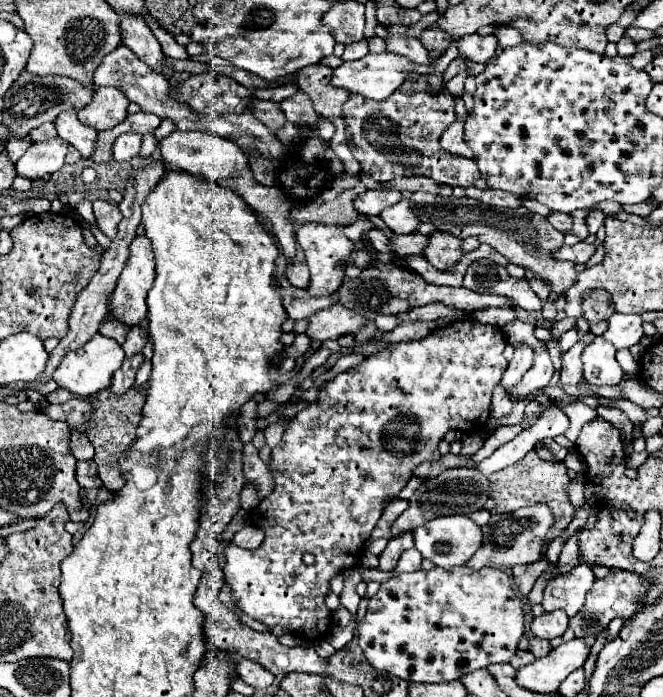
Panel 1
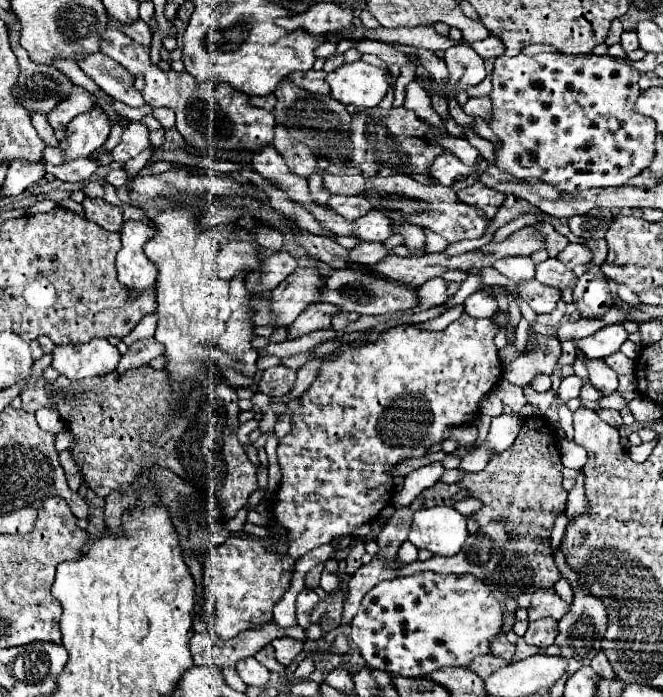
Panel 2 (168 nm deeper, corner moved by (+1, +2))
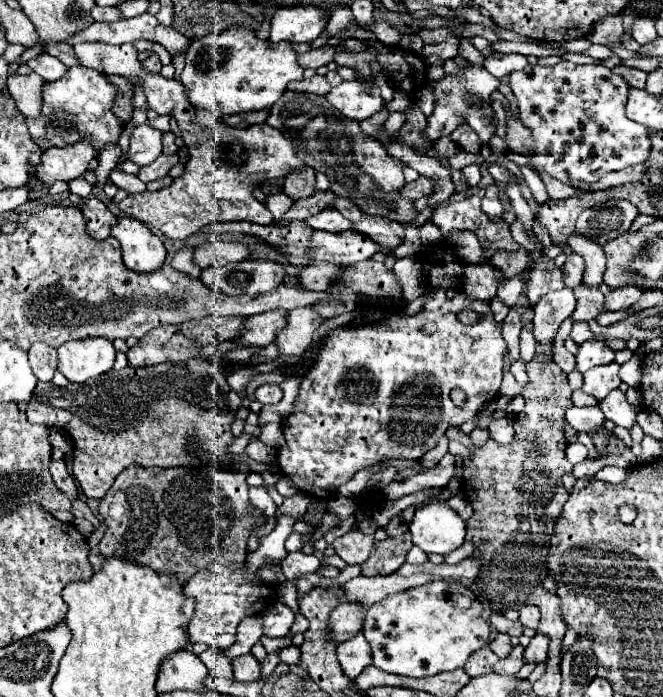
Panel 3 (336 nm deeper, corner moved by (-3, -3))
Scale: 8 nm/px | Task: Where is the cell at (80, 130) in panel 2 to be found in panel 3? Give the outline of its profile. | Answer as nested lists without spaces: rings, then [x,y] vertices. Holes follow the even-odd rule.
[[[80,141],[62,149],[50,147],[42,153],[40,165],[34,169],[34,177],[44,187],[52,187],[56,181],[70,183],[88,169],[88,163],[94,155],[96,151],[92,147],[92,141]]]

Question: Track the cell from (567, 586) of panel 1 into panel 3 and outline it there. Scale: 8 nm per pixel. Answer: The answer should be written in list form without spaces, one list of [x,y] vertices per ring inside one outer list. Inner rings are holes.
[[[524,605],[524,607],[520,609],[520,617],[518,617],[518,621],[520,621],[524,627],[532,627],[532,629],[536,629],[536,627],[538,627],[538,619],[540,619],[538,607],[534,607],[534,605]]]

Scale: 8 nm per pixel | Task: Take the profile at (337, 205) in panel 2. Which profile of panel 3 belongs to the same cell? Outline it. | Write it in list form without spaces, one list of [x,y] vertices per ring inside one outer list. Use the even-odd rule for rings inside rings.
[[[322,209],[320,213],[308,217],[306,225],[314,231],[334,231],[334,233],[340,233],[344,229],[352,229],[352,223],[336,209]]]

